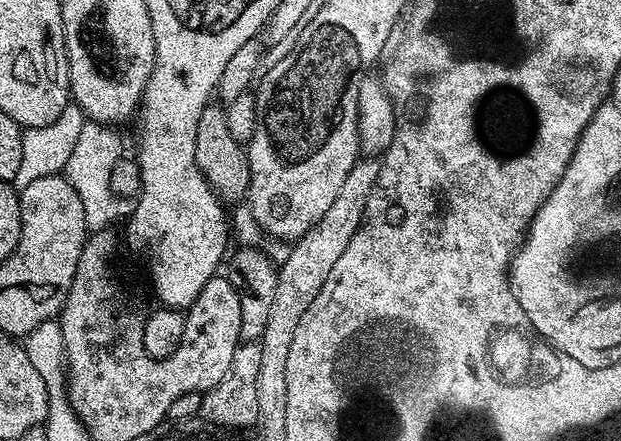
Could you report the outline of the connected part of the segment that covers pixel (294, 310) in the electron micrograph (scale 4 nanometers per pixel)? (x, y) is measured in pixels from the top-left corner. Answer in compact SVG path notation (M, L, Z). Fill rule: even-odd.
M358 160L346 176L345 184L341 186L337 199L333 199L329 211L325 211L325 215L317 219L315 226L288 248L291 250L288 251L287 258L284 259L283 265L281 261L278 266L277 296L273 298L273 312L269 315L269 324L266 325L261 338L263 354L260 378L257 379L257 402L260 403L261 410L267 411L270 405L282 407L285 403L285 363L289 347L293 344L293 333L297 331L301 315L305 315L313 299L317 299L325 279L329 279L333 263L337 263L339 256L345 252L345 247L349 247L349 239L363 222L367 201L371 197L372 189L378 184L378 179L379 163L376 160Z

